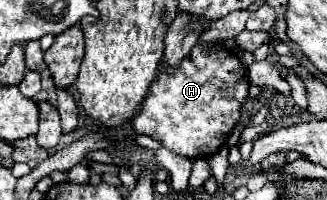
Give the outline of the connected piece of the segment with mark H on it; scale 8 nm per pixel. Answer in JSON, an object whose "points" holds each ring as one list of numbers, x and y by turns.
{"points":[[214,43,194,45,190,57,186,57,178,69,162,71,158,79,152,83,150,95,144,99,142,113,134,119,134,133,144,133,156,139,162,147,170,149,176,155,186,159,208,159,212,157,228,139,228,133,236,127,240,119,240,103,248,95,248,71,246,67,232,55,230,51,214,51,206,53,206,47]]}

